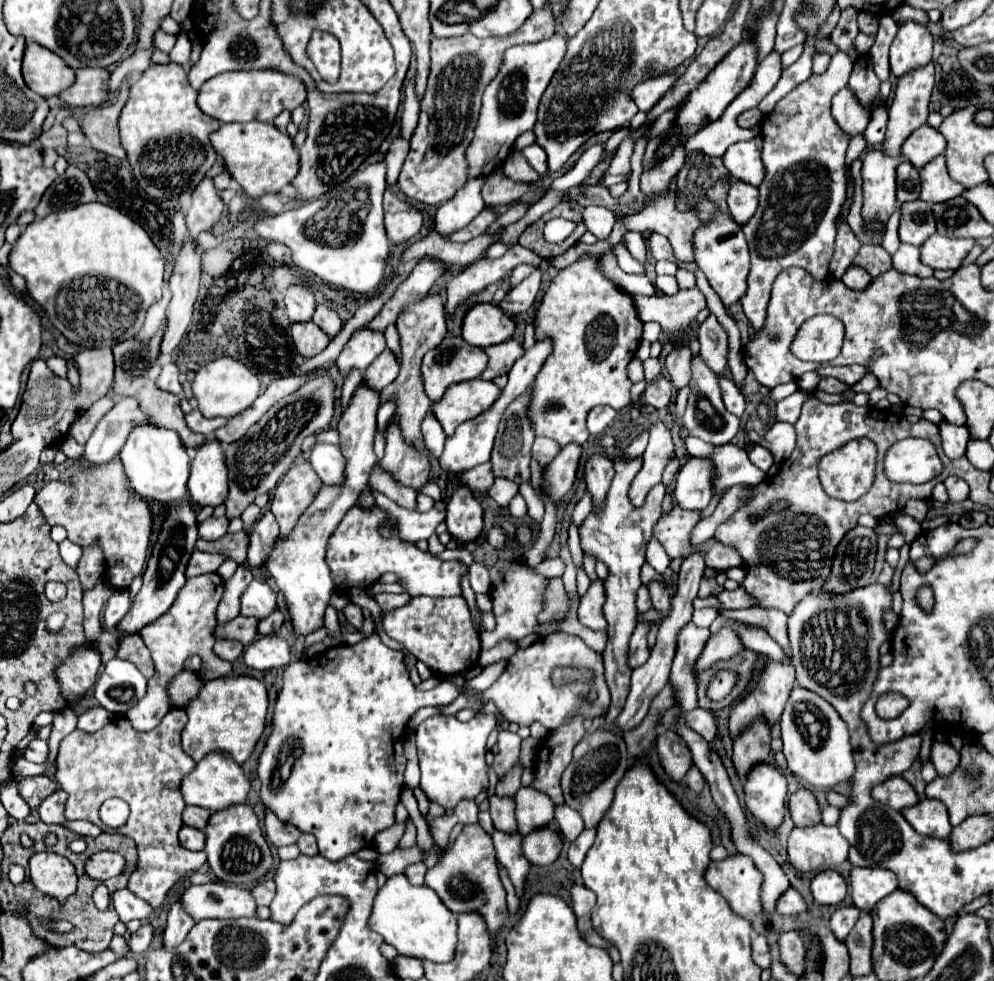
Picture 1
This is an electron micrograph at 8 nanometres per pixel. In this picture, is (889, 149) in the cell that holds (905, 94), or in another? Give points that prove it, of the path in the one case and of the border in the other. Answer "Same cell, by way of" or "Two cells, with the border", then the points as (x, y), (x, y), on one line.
Same cell, by way of (903, 122)

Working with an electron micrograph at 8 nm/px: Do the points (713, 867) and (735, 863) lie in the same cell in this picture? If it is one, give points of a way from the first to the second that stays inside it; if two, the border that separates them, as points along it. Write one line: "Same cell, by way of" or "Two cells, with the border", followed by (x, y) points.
Same cell, by way of (723, 865)

